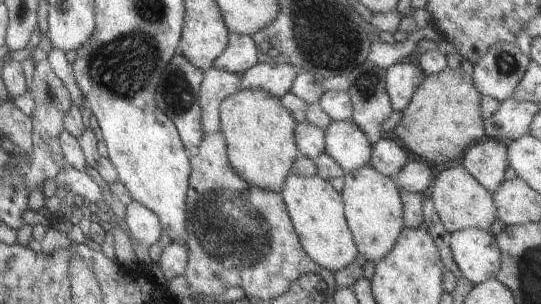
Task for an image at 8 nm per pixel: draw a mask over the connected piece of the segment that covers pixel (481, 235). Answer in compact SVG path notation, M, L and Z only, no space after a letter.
M465 228L449 233L449 252L455 268L472 285L493 277L501 264L494 234L481 229Z

